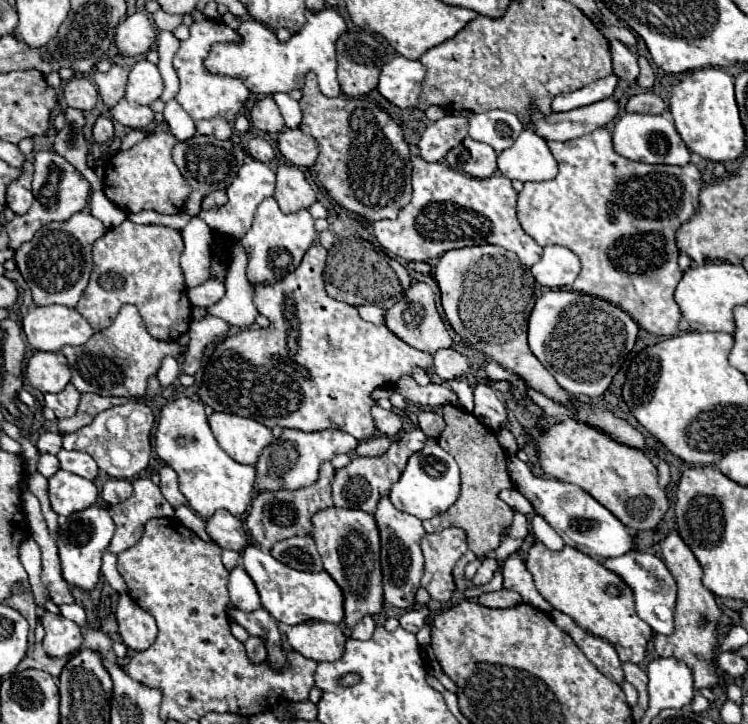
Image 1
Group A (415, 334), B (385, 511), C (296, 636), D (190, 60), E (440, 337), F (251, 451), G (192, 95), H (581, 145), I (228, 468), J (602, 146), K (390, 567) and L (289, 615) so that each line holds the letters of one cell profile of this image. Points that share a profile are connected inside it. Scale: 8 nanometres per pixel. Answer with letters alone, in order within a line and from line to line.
A E
B K
C
D G
F
H J
I
L

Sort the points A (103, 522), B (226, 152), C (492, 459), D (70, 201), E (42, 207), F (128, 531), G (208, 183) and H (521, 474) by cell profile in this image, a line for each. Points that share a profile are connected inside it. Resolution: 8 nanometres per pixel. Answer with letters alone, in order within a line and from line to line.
A
B G
C
D E
F
H

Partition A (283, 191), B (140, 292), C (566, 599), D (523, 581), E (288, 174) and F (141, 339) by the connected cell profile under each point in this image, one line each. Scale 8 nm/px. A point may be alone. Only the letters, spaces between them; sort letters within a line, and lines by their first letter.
A E
B
C
D
F

